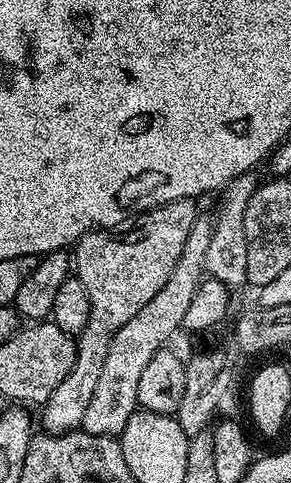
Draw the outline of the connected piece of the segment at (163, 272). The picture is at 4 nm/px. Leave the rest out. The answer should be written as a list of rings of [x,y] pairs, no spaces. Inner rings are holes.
[[[192,200],[183,202],[167,202],[161,206],[153,206],[141,213],[135,219],[136,227],[133,230],[125,229],[125,234],[116,232],[101,232],[93,228],[87,234],[83,234],[74,244],[74,274],[75,277],[86,284],[86,293],[90,295],[90,320],[86,320],[86,328],[75,335],[76,359],[74,368],[58,388],[54,388],[52,395],[42,403],[44,410],[38,414],[38,422],[42,425],[46,434],[69,434],[71,430],[79,430],[82,424],[82,416],[86,416],[86,407],[90,405],[90,399],[94,397],[94,388],[98,385],[98,376],[102,372],[102,360],[106,360],[106,352],[110,352],[110,340],[127,324],[135,314],[162,289],[162,284],[170,280],[170,272],[174,272],[174,264],[178,264],[178,256],[182,256],[182,248],[186,244],[186,236],[190,234],[190,228],[194,226],[194,220],[198,217],[197,203]]]

